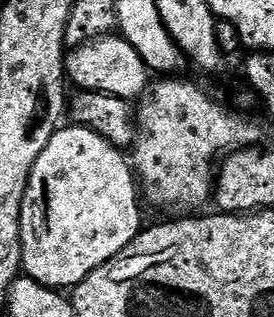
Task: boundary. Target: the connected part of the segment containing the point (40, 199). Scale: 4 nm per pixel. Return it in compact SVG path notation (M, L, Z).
M58 127L57 133L51 138L51 142L47 142L47 150L43 150L43 154L39 154L39 162L35 162L35 166L31 170L31 178L27 182L27 194L23 198L23 210L21 211L21 263L24 275L29 276L35 282L39 282L44 288L52 288L54 290L72 290L76 288L96 268L103 266L108 260L119 255L143 228L143 223L141 224L141 208L137 205L139 184L135 179L134 169L131 167L126 153L111 142L107 142L107 138L95 134L93 128L65 127Z

